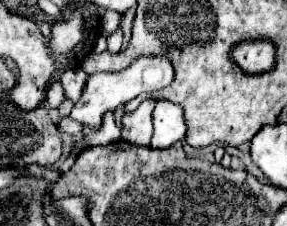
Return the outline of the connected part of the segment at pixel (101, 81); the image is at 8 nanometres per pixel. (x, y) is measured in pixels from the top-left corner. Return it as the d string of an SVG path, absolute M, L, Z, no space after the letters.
M144 54L136 60L130 62L128 68L120 70L120 72L98 72L98 74L92 74L86 88L84 88L84 94L82 94L82 100L74 104L74 110L72 110L72 118L82 122L86 128L100 128L102 126L102 120L104 120L104 114L108 110L116 110L118 106L134 100L138 94L144 94L144 92L156 92L156 90L162 90L166 88L170 82L174 80L174 70L172 70L172 62L168 62L166 56L160 56L160 54Z

